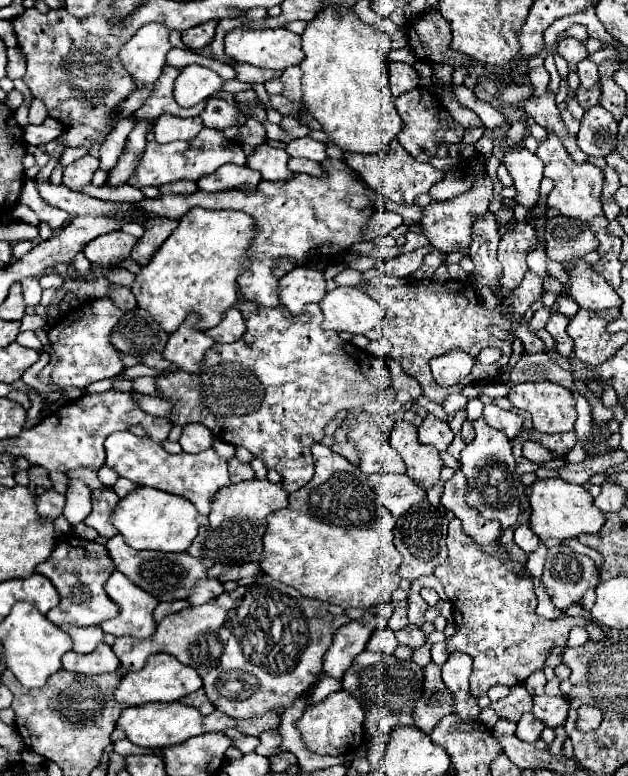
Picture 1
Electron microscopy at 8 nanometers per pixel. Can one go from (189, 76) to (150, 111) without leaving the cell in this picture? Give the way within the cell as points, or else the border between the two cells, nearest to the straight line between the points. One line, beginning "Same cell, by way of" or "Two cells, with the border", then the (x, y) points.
Two cells, with the border (179, 70), (173, 87), (173, 97), (178, 106), (191, 108), (202, 101), (206, 101)

